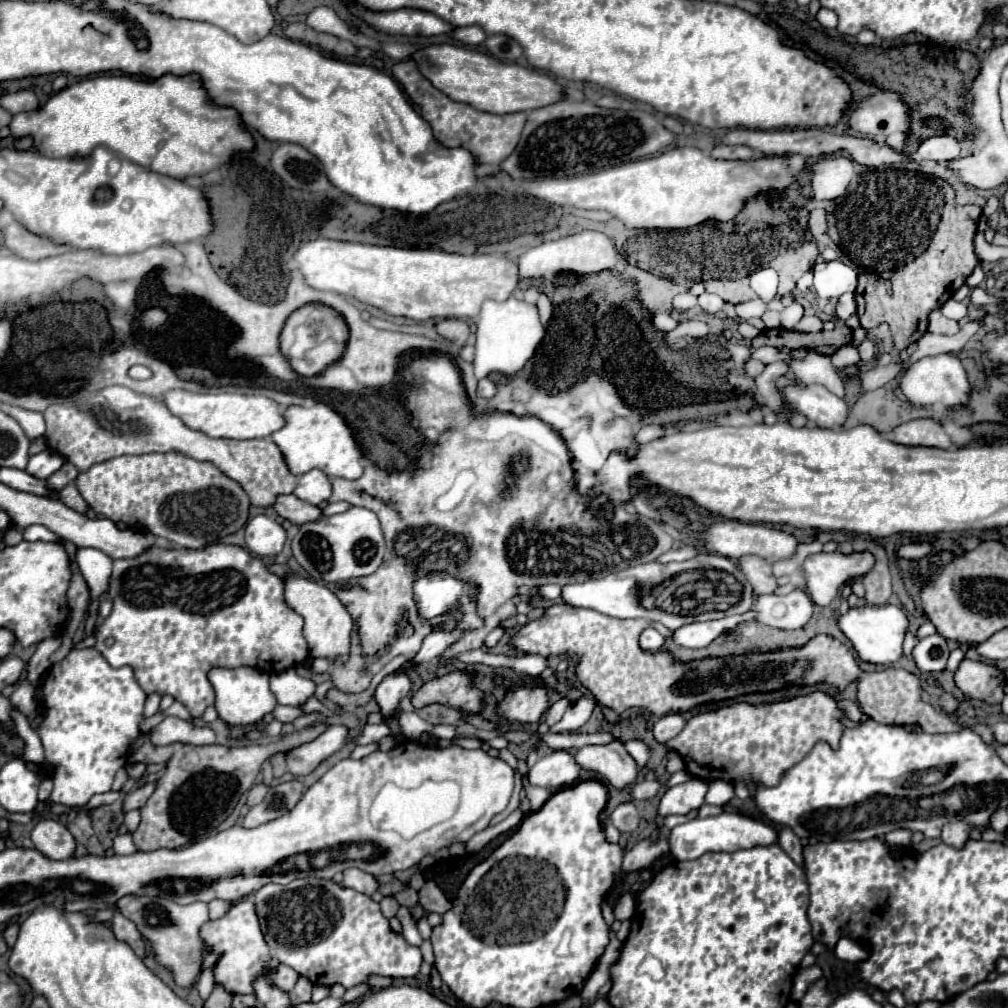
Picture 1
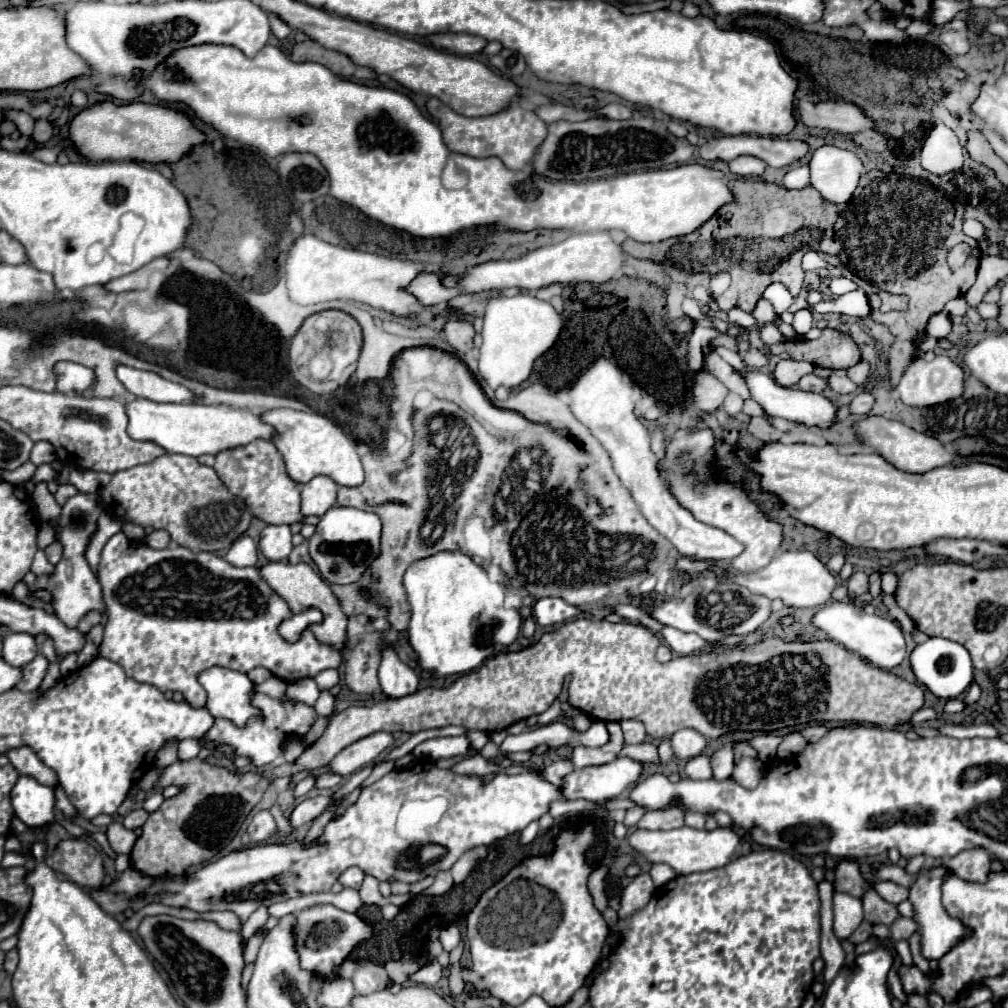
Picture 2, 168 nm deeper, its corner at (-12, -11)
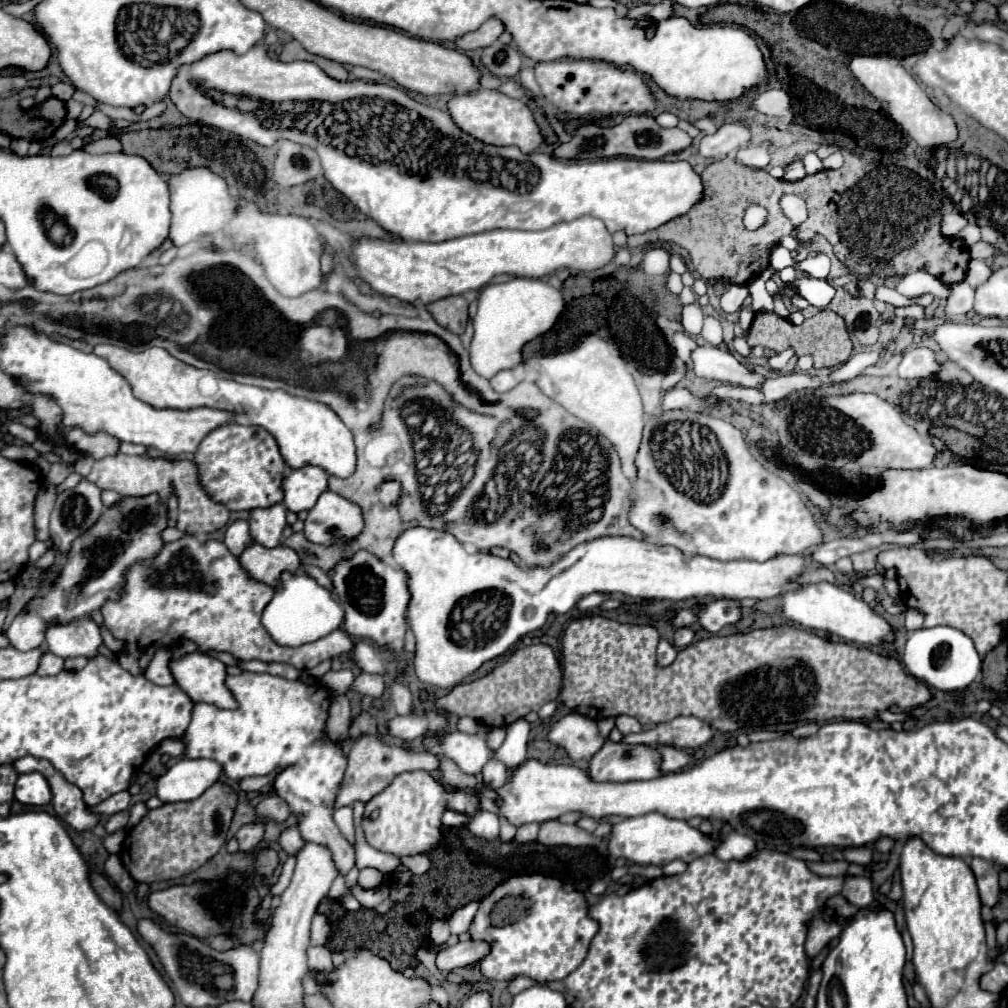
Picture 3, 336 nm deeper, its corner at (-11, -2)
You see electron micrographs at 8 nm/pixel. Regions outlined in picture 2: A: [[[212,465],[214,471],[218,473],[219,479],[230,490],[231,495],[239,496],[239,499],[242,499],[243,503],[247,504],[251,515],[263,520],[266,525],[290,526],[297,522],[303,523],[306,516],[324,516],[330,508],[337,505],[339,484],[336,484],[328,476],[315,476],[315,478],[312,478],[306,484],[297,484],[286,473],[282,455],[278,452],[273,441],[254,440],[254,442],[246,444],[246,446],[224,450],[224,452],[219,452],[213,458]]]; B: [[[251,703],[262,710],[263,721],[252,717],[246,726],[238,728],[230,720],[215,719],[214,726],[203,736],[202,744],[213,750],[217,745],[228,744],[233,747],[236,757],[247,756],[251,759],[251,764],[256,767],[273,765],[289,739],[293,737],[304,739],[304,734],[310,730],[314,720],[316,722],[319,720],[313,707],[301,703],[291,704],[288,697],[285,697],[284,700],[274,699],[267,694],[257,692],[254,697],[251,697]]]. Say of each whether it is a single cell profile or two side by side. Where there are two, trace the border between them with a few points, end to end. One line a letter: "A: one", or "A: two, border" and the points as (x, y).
A: two, border (301, 485), (300, 509), (304, 517)
B: one

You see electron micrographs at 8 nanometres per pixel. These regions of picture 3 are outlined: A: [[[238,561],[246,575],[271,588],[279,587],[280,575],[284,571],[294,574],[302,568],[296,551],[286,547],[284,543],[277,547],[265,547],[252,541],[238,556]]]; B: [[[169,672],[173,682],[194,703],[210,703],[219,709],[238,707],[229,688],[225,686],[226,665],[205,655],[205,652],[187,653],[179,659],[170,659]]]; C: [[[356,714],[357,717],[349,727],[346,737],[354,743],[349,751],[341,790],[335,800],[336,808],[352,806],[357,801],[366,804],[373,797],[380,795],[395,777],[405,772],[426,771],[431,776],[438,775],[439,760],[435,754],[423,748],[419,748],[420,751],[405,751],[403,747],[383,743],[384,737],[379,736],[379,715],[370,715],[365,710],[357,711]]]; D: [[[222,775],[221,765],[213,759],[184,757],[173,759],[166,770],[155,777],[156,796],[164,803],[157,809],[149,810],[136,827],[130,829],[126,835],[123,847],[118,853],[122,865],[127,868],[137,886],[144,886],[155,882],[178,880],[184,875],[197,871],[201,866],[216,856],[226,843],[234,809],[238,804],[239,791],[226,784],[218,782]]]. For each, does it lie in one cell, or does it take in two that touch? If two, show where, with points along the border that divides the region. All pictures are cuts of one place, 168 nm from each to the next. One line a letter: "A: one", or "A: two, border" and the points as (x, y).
A: one
B: one
C: one
D: two, border (217, 782), (209, 786), (196, 798), (186, 801), (166, 802), (164, 804)

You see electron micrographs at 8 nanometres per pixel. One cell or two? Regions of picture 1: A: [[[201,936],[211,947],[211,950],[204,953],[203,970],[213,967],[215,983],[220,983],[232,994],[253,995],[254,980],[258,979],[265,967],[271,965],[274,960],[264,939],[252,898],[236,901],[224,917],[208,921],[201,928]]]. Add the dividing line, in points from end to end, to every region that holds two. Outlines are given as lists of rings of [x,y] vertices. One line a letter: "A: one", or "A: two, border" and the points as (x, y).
A: one

